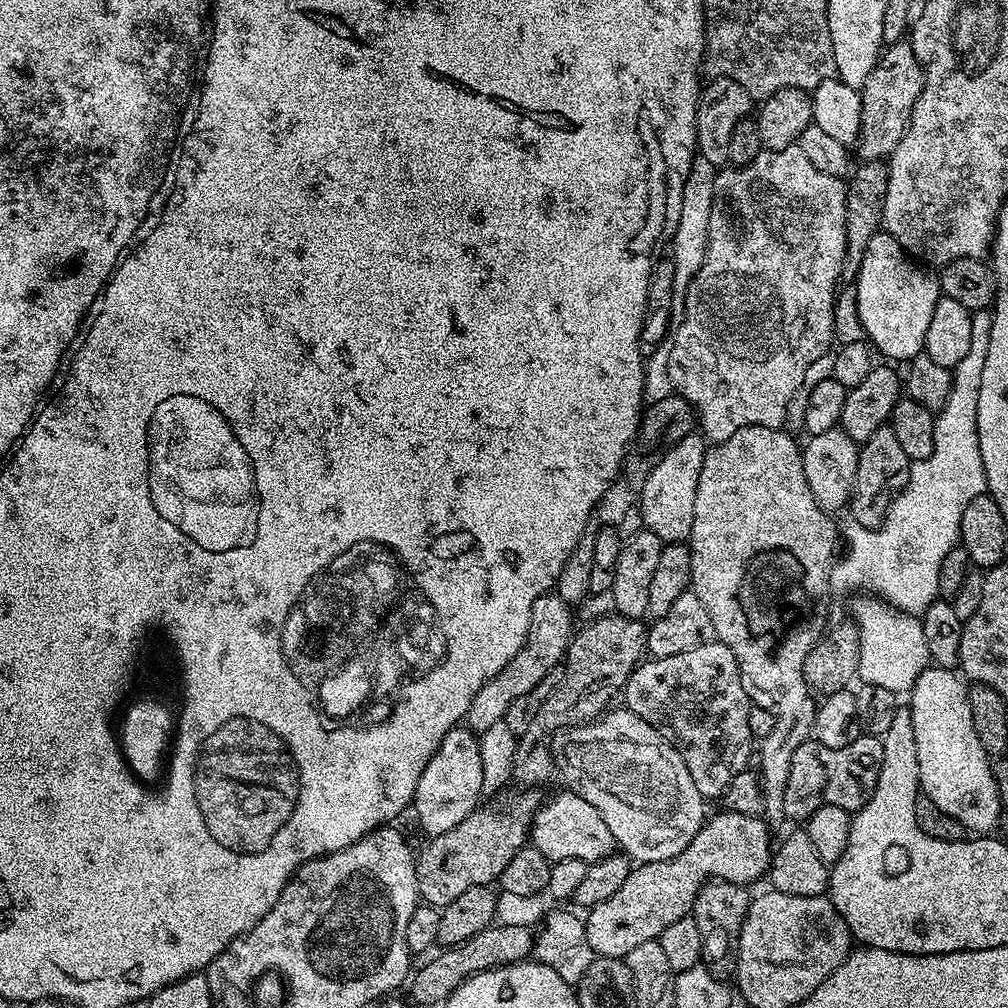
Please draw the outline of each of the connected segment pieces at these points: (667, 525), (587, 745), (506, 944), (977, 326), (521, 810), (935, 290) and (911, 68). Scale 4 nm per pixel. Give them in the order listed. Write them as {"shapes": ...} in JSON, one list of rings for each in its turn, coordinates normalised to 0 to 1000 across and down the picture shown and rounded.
{"shapes":[[[[688,431],[677,435],[645,466],[645,474],[633,485],[633,503],[639,515],[639,524],[653,530],[660,540],[682,537],[688,522],[688,490],[692,490],[692,470],[696,470],[696,458],[700,447],[697,432]]],[[[614,701],[600,705],[589,714],[553,726],[548,732],[548,749],[554,770],[563,777],[561,778],[563,785],[581,792],[581,796],[597,808],[597,815],[605,819],[605,827],[612,838],[628,854],[637,857],[657,855],[677,847],[677,843],[685,839],[688,827],[692,827],[700,813],[700,792],[692,788],[692,780],[688,780],[688,772],[685,772],[681,756],[677,756],[677,748],[673,748],[673,744],[669,744],[669,740],[665,740],[649,720],[645,720],[645,716],[633,712],[633,708],[624,706],[622,701]]],[[[489,916],[488,920],[470,927],[470,931],[466,931],[461,937],[441,939],[438,948],[423,953],[414,964],[412,961],[407,972],[410,990],[417,996],[439,997],[444,987],[454,982],[454,978],[458,978],[458,974],[462,974],[470,966],[503,956],[515,956],[525,951],[530,944],[529,922],[524,922],[520,917],[496,916]]],[[[971,308],[964,310],[964,318],[962,319],[962,348],[954,354],[954,359],[950,359],[948,364],[944,366],[944,382],[942,383],[942,395],[938,395],[938,403],[935,403],[935,407],[928,410],[929,422],[927,423],[927,446],[923,450],[923,454],[918,456],[908,457],[902,463],[901,475],[897,481],[895,487],[888,489],[887,495],[884,500],[881,501],[878,510],[877,517],[873,520],[872,524],[853,524],[851,527],[850,521],[845,518],[841,518],[841,521],[836,521],[835,532],[841,536],[845,536],[849,532],[849,537],[842,542],[841,545],[836,548],[835,551],[828,557],[825,564],[825,574],[831,580],[834,579],[839,586],[848,588],[852,585],[857,589],[864,589],[866,591],[872,591],[873,594],[878,595],[880,599],[885,599],[891,605],[901,607],[907,612],[912,612],[923,600],[925,600],[933,591],[931,585],[931,564],[935,562],[935,554],[938,554],[938,550],[942,550],[944,544],[949,543],[952,535],[951,519],[954,518],[954,508],[958,505],[966,494],[977,491],[980,486],[980,479],[978,478],[978,470],[976,469],[976,459],[974,458],[974,446],[970,442],[970,386],[974,384],[974,363],[978,363],[978,347],[982,347],[982,323],[984,322],[984,312],[980,308]]],[[[512,784],[493,802],[473,800],[450,823],[438,829],[428,830],[421,842],[413,849],[413,870],[420,896],[430,901],[441,901],[454,887],[466,883],[471,877],[487,878],[495,874],[506,851],[521,840],[526,829],[528,811],[538,797],[537,787],[532,784]]],[[[879,228],[868,230],[863,240],[859,240],[853,266],[847,275],[849,313],[857,324],[860,340],[872,352],[874,349],[882,353],[877,354],[882,358],[900,359],[917,349],[919,327],[923,327],[927,304],[931,304],[935,293],[932,277],[920,269],[924,270],[902,254]]],[[[904,43],[882,44],[874,51],[863,77],[853,84],[851,90],[855,101],[855,121],[853,122],[854,160],[877,159],[884,156],[901,128],[901,119],[905,116],[907,105],[917,88],[917,66],[911,62]]]]}

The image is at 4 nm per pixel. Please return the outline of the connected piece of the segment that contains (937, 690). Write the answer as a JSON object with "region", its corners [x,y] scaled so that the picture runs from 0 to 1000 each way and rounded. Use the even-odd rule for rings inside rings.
{"region":[[[922,661],[905,678],[904,690],[913,786],[921,790],[931,804],[942,808],[942,812],[950,812],[961,826],[987,826],[992,816],[994,799],[984,767],[985,755],[974,736],[970,736],[970,724],[966,724],[957,676],[943,663]]]}

